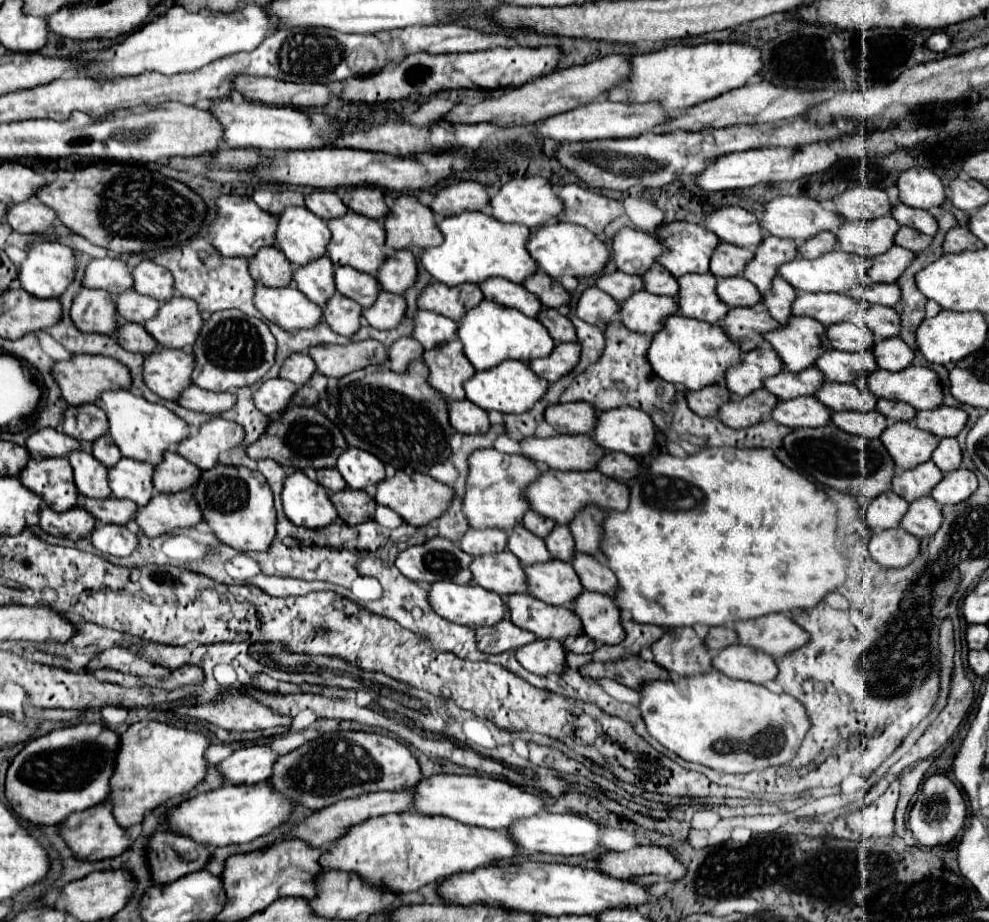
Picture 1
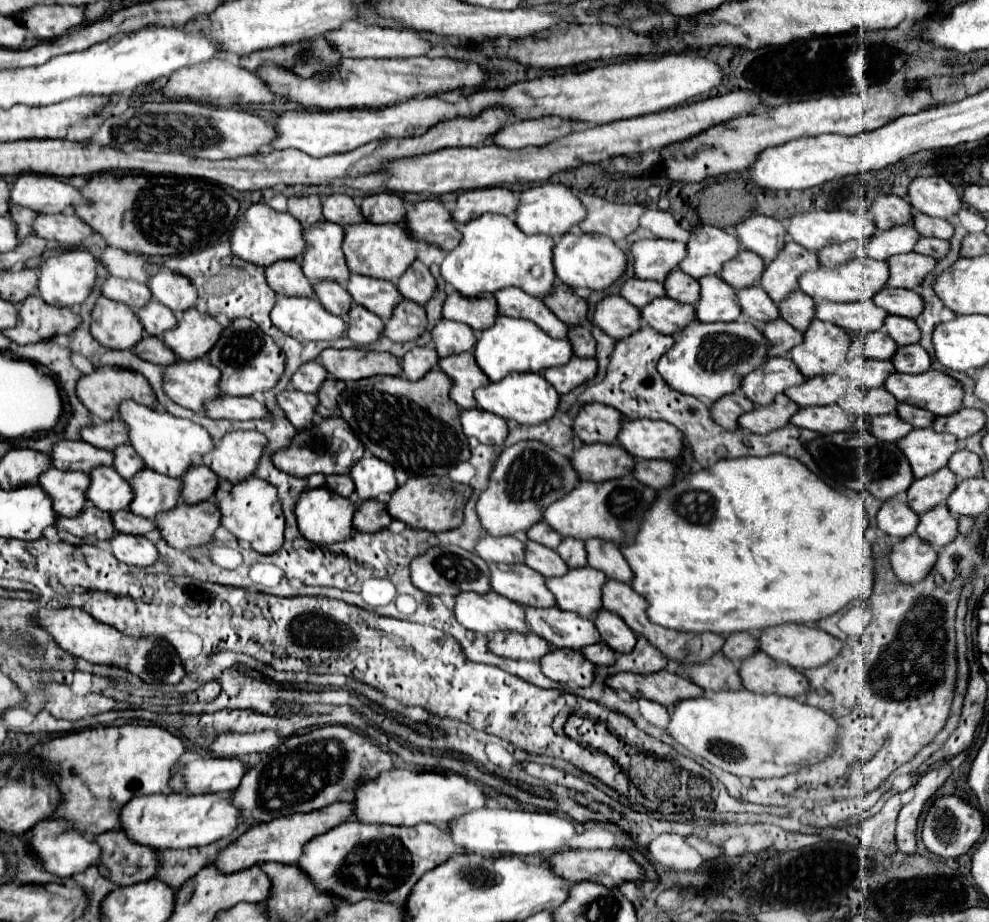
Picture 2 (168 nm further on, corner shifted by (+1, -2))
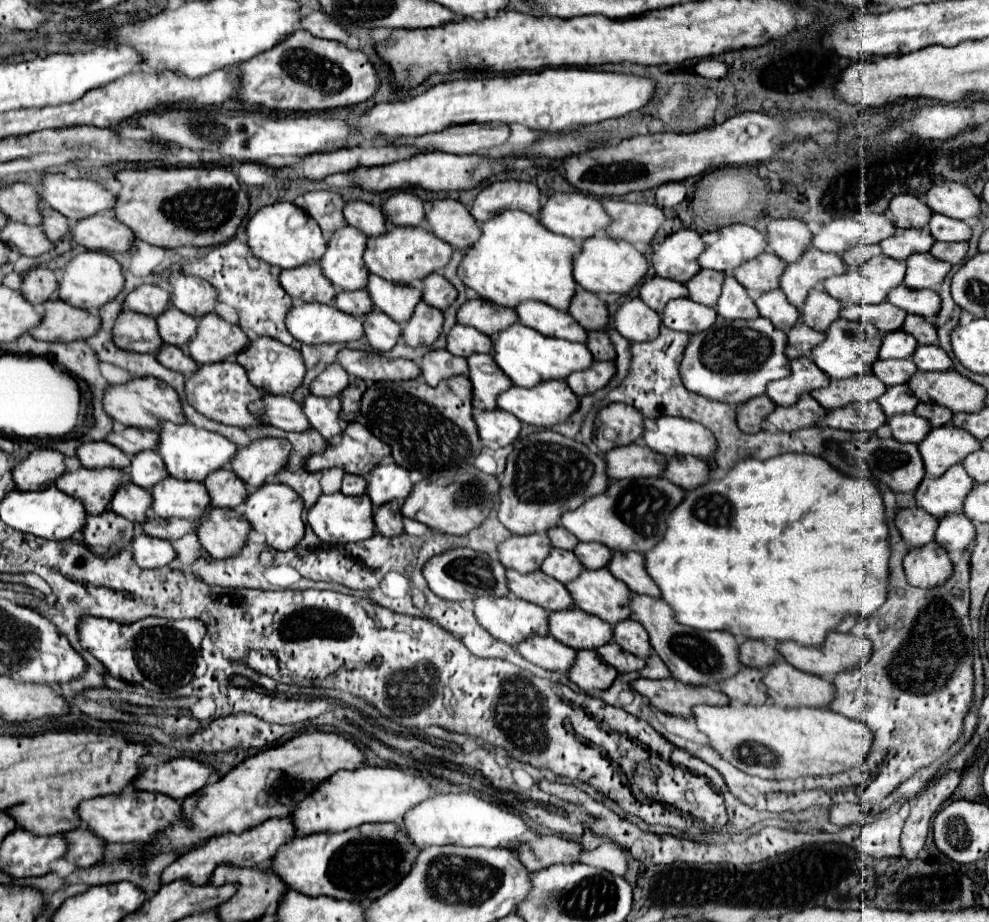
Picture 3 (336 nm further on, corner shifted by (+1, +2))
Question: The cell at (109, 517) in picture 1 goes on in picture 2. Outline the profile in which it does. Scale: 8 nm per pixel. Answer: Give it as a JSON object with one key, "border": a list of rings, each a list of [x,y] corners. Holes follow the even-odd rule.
{"border":[[[120,510],[120,512],[112,514],[112,520],[114,520],[116,530],[118,532],[124,532],[124,534],[140,534],[140,536],[144,536],[144,534],[156,530],[154,520],[136,516],[130,510]]]}

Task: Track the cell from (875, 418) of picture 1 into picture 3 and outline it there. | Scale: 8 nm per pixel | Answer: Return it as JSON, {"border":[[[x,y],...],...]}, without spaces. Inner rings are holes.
{"border":[[[896,414],[892,418],[888,418],[886,422],[892,430],[892,436],[898,442],[914,442],[918,444],[930,430],[928,420],[916,416],[916,414]]]}

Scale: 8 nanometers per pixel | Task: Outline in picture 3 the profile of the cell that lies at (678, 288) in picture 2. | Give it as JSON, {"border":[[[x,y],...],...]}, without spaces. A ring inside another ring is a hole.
{"border":[[[700,270],[692,276],[692,280],[684,282],[688,288],[688,298],[706,306],[714,306],[720,296],[720,284],[722,284],[724,272],[716,270]]]}

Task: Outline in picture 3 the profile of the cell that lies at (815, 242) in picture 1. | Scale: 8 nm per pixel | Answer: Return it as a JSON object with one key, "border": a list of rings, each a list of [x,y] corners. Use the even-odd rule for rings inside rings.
{"border":[[[858,246],[858,248],[852,248],[848,254],[842,256],[842,262],[848,264],[848,268],[856,268],[858,264],[864,264],[866,260],[870,260],[872,256],[880,254],[880,248],[878,246]]]}

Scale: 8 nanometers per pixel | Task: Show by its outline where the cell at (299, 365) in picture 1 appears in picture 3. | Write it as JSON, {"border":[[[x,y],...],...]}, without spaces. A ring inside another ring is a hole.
{"border":[[[334,362],[314,378],[310,392],[316,396],[340,396],[340,388],[344,388],[344,384],[348,384],[348,374],[338,362]]]}

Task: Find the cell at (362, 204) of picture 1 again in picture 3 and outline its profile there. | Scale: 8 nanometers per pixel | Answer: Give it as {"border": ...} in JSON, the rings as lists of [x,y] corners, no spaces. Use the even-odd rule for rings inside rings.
{"border":[[[396,192],[384,204],[382,212],[388,226],[420,226],[424,222],[424,202],[412,192]]]}

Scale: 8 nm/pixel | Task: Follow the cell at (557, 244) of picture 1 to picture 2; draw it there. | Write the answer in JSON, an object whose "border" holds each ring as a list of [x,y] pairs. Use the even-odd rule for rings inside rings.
{"border":[[[570,232],[556,240],[554,246],[554,270],[556,276],[570,288],[590,288],[608,290],[626,270],[628,258],[622,248],[618,248],[608,236],[598,234],[578,234]]]}

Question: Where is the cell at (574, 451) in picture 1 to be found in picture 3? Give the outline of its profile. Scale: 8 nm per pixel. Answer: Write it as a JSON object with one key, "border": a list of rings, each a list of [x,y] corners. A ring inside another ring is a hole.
{"border":[[[640,444],[612,448],[604,454],[604,462],[606,474],[612,480],[660,476],[660,468],[664,468],[664,456]]]}

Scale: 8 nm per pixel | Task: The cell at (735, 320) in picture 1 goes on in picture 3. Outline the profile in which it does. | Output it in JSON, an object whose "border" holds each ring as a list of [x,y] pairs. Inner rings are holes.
{"border":[[[796,322],[792,328],[784,330],[788,336],[788,346],[786,346],[786,358],[798,358],[798,356],[808,356],[808,352],[824,340],[824,332],[816,332],[808,328],[802,322]]]}

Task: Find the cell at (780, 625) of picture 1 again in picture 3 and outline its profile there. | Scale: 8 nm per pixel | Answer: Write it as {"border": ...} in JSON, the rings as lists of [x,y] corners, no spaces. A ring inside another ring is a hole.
{"border":[[[830,632],[826,634],[824,642],[820,646],[802,646],[794,640],[782,640],[776,644],[776,650],[778,654],[788,662],[792,664],[794,668],[798,670],[804,670],[808,674],[818,674],[818,676],[834,676],[834,672],[842,672],[842,670],[848,670],[848,668],[854,668],[854,666],[860,666],[868,660],[868,656],[872,654],[872,644],[868,638],[858,638],[854,634],[840,634],[840,632]]]}

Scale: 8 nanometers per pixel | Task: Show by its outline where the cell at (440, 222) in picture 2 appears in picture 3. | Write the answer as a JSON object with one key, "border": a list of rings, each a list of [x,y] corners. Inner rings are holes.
{"border":[[[434,200],[426,212],[426,224],[438,238],[454,248],[466,248],[480,238],[476,220],[472,220],[466,206],[458,200]]]}

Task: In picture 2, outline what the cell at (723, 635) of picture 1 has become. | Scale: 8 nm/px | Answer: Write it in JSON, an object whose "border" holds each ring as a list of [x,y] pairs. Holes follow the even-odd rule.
{"border":[[[748,632],[730,634],[726,638],[726,644],[722,646],[722,654],[728,660],[732,660],[734,664],[740,664],[742,660],[746,660],[756,650],[758,650],[758,640],[752,634],[748,634]]]}

